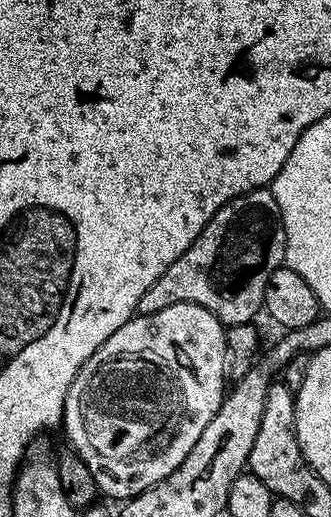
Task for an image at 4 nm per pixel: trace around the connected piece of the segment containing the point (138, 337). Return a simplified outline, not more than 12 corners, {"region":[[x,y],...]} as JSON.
{"region":[[206,307],[133,316],[86,359],[62,430],[137,497],[224,401]]}

